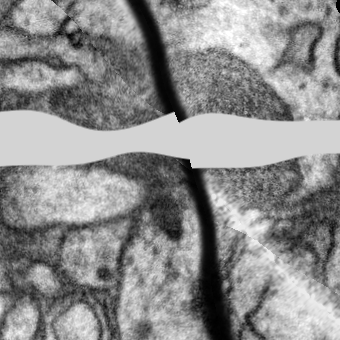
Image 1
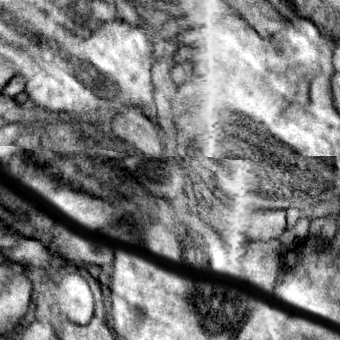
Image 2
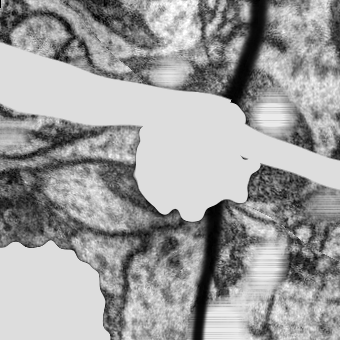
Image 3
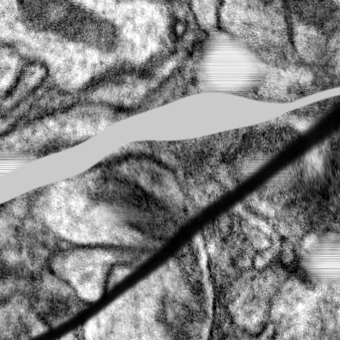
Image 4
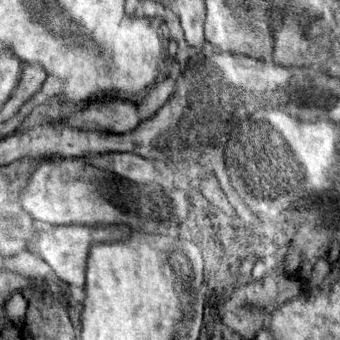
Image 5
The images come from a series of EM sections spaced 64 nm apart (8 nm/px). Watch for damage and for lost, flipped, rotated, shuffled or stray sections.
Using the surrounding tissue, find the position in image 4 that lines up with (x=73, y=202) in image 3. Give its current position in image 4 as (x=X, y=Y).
(x=52, y=218)

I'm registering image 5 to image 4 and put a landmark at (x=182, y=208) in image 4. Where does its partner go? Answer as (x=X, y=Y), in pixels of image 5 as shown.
(x=159, y=189)

